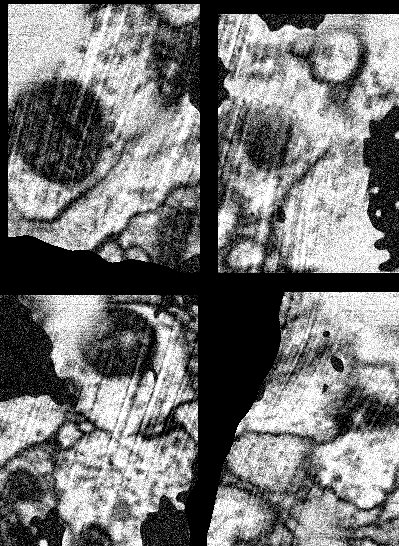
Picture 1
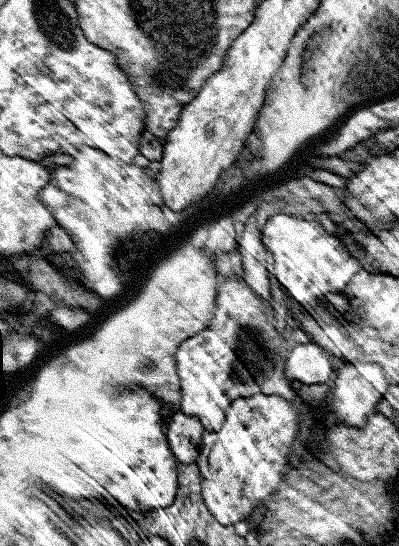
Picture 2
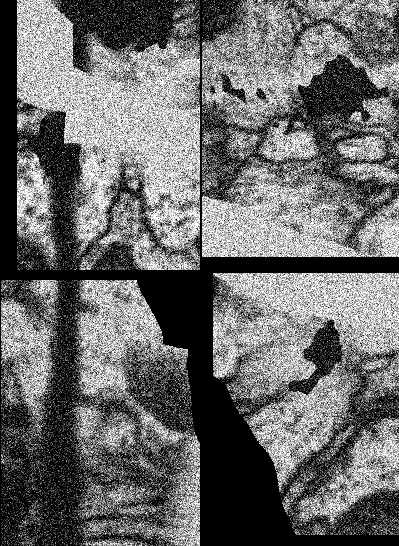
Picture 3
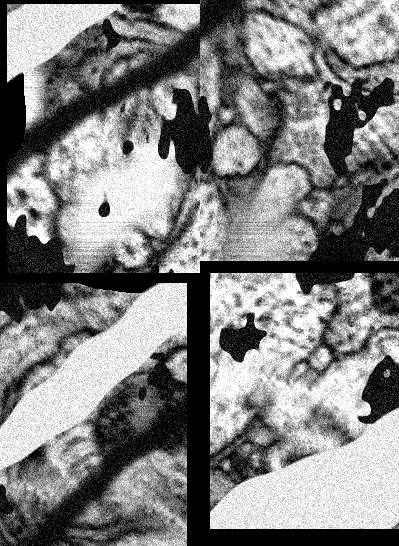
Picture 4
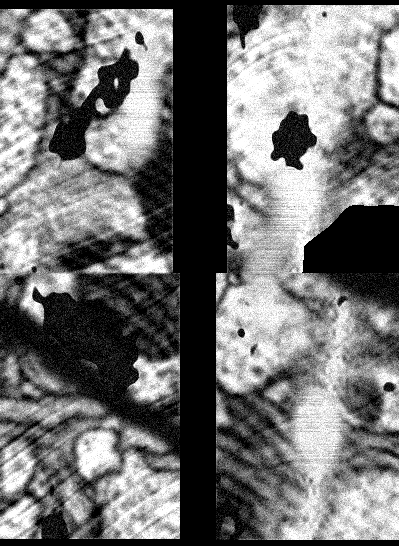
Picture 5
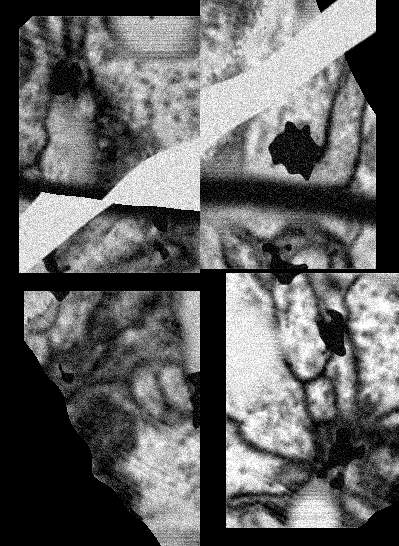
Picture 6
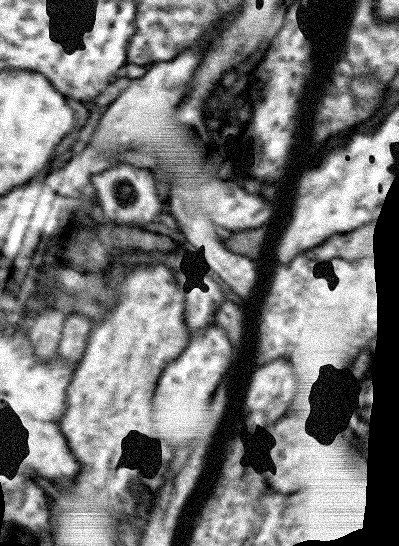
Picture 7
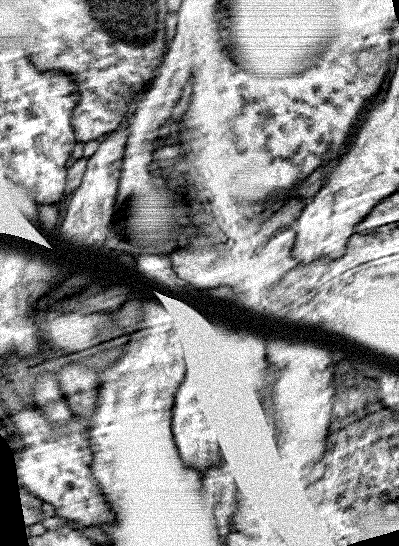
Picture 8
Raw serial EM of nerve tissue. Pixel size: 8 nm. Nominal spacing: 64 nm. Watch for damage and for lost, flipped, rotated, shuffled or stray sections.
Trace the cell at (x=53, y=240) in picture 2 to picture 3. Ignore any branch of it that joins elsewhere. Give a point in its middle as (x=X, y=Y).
(x=185, y=26)

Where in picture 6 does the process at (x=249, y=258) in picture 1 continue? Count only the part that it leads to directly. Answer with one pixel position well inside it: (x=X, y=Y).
(x=204, y=241)

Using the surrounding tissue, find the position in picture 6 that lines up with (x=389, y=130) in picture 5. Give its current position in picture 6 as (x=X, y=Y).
(x=327, y=397)

